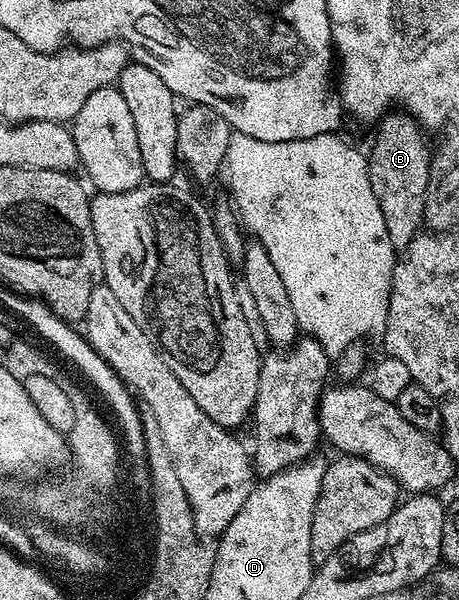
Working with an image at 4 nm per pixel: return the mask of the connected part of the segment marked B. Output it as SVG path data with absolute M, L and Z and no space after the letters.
M389 112L376 123L377 143L373 151L368 151L369 179L371 192L375 192L375 200L379 200L379 212L383 212L383 224L387 224L387 236L391 236L394 251L404 252L418 234L422 233L425 221L425 193L429 187L429 163L431 146L425 143L426 131L414 120L412 114Z

